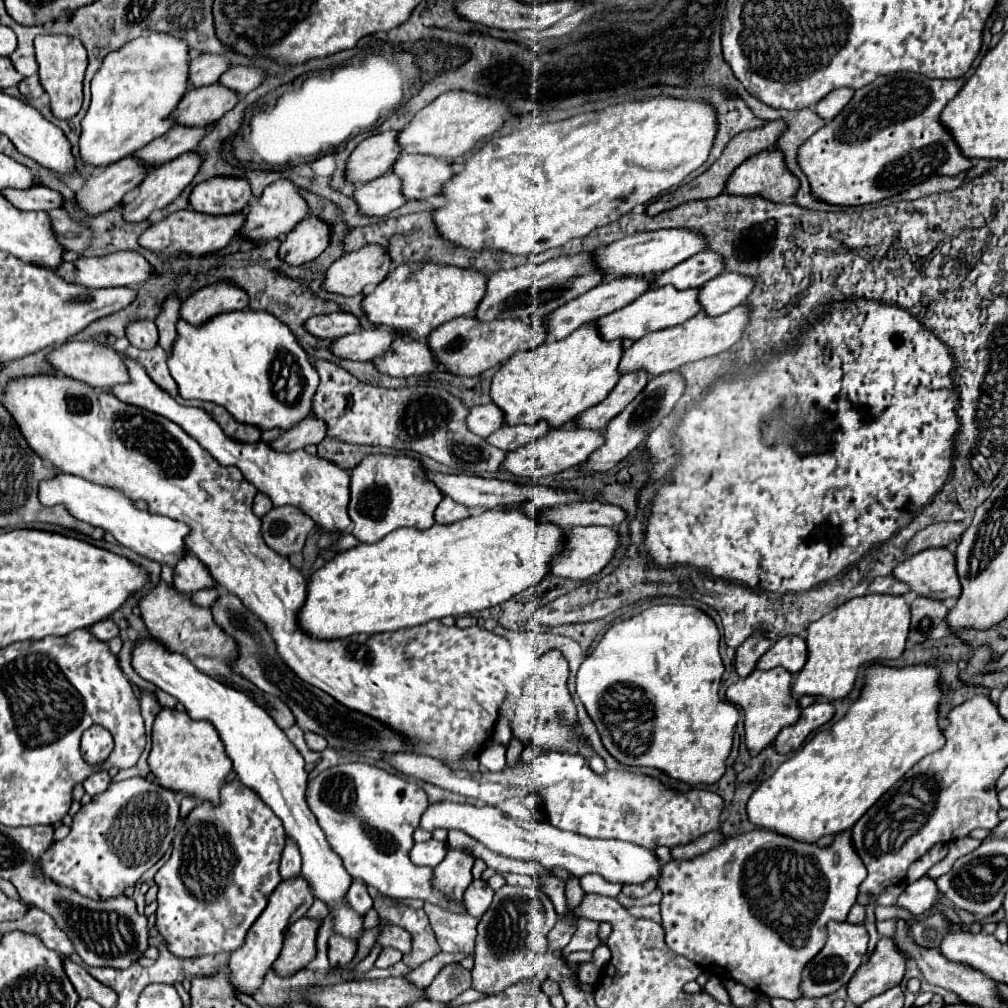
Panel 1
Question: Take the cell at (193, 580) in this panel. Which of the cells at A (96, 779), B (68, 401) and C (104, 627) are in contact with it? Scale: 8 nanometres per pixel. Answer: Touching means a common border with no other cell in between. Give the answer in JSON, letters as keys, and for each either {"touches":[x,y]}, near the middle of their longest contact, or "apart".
{"A":"apart","B":{"touches":[203,565]},"C":"apart"}

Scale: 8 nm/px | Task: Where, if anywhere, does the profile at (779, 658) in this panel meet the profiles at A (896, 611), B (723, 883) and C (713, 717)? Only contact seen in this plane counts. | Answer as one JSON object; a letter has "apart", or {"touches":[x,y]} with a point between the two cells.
{"A":{"touches":[806,657]},"B":"apart","C":"apart"}

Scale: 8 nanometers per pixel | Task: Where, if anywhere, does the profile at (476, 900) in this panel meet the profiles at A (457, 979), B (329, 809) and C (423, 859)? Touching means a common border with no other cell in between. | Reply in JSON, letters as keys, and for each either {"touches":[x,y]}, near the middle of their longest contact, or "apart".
{"A":"apart","B":{"touches":[464,906]},"C":"apart"}

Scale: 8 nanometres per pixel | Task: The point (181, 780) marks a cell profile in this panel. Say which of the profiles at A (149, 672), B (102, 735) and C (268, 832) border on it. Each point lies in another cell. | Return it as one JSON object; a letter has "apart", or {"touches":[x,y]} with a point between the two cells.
{"A":{"touches":[217,733]},"B":"apart","C":{"touches":[218,797]}}

